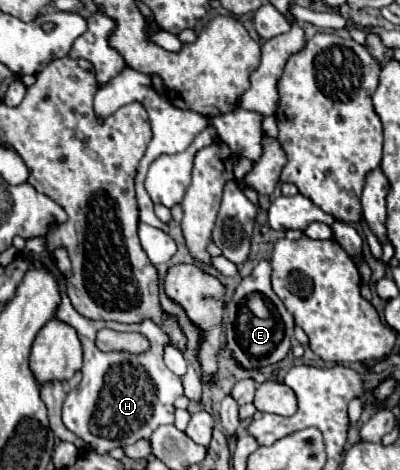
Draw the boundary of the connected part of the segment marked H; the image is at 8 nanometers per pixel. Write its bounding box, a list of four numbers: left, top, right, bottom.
[55,291,183,453]

